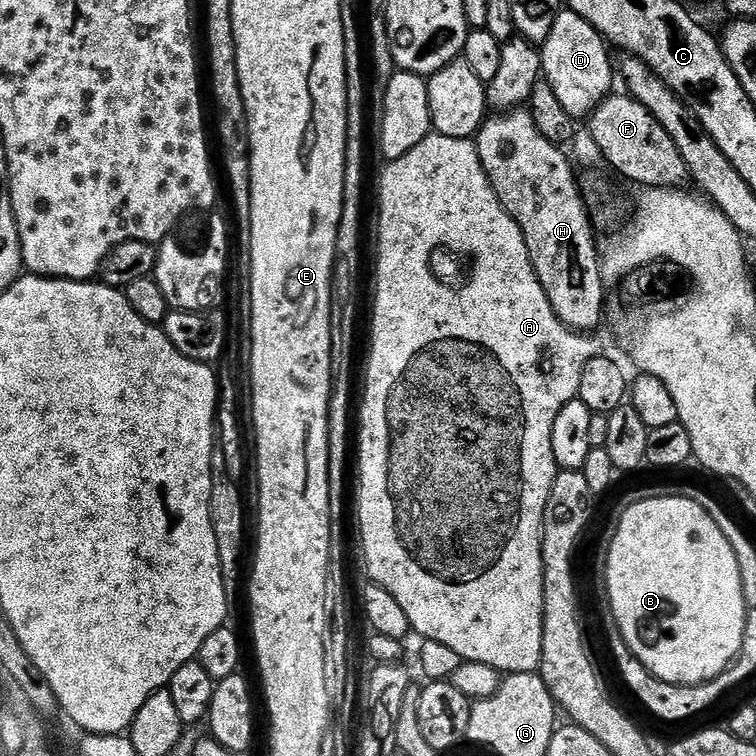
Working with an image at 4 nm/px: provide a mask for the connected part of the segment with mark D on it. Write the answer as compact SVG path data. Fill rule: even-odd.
M569 10L560 11L558 18L554 18L554 27L540 48L544 67L542 76L570 116L591 116L592 111L613 91L612 56L608 50L608 41L585 18Z

